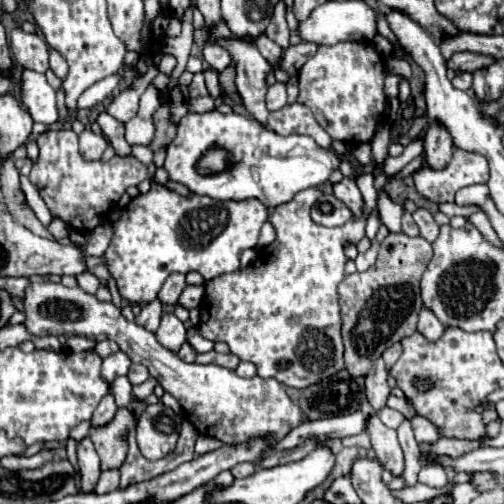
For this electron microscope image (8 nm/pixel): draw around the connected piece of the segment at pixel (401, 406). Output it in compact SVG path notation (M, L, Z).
M389 396L387 406L399 410L406 419L411 419L416 415L415 409L406 398L395 398L395 396Z

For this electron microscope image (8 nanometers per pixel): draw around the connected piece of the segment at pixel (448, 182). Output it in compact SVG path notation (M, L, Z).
M455 148L453 160L445 170L431 170L429 166L421 168L415 174L415 188L421 196L429 198L435 204L453 202L459 188L471 184L485 184L489 180L489 166L481 154L465 152Z

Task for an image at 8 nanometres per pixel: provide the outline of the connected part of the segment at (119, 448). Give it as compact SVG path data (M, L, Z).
M119 408L111 424L93 428L95 448L101 458L101 470L119 468L127 456L129 442L125 436L135 428L135 414L131 408Z

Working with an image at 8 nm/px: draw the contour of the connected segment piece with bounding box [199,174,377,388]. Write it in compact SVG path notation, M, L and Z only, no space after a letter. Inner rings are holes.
M363 174L357 178L357 186L363 190L363 200L365 200L365 208L363 208L363 218L357 218L357 220L349 220L345 226L339 226L339 228L325 228L325 226L317 226L309 212L311 212L311 206L317 202L317 198L321 196L319 194L319 188L307 188L303 192L297 192L295 198L287 204L281 204L275 208L275 212L271 214L271 224L277 232L277 240L259 250L261 256L257 256L247 268L241 268L241 270L235 270L231 274L223 274L223 276L217 276L215 280L209 280L205 284L205 298L203 298L203 304L201 304L201 322L199 322L199 334L211 342L225 342L229 346L229 350L239 356L241 360L247 360L247 362L253 362L257 366L257 374L261 378L275 378L279 380L283 386L289 386L289 388L307 388L307 386L313 386L317 384L319 380L325 380L337 372L341 372L345 368L343 364L343 338L341 338L341 306L339 306L339 292L337 292L337 286L339 282L343 280L345 276L345 264L347 264L347 256L343 254L343 248L347 242L359 242L363 236L365 236L365 220L367 216L375 210L375 202L377 202L377 192L373 192L373 174Z

